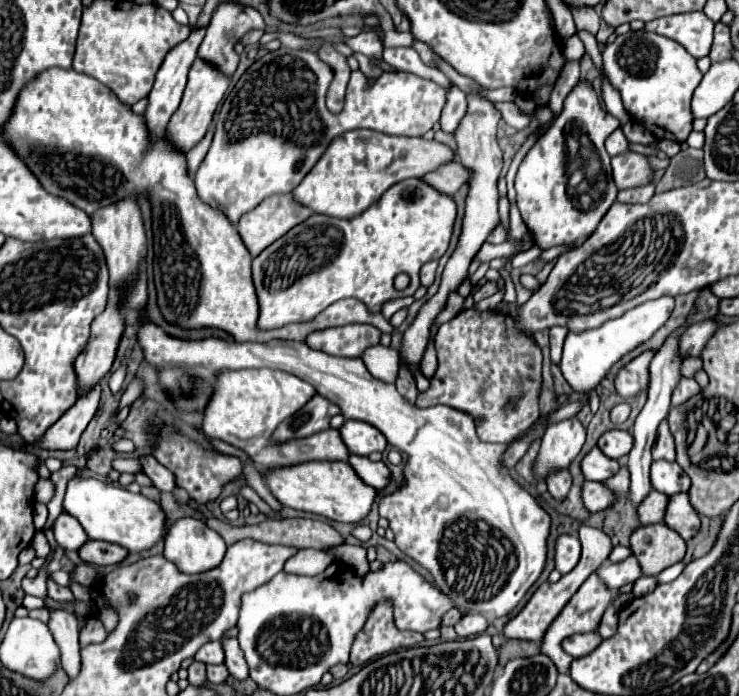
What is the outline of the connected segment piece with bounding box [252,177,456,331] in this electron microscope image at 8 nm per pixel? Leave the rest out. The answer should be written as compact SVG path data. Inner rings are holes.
M414 177L392 185L380 199L378 205L370 205L366 213L354 219L336 219L326 215L310 215L300 225L292 227L278 241L268 245L254 261L252 261L252 281L258 295L260 317L258 329L270 331L290 323L312 321L318 313L322 313L328 305L338 299L354 297L360 299L370 313L380 313L382 305L398 299L410 297L420 287L420 267L428 261L438 261L450 243L456 221L456 203L450 195L440 193L426 181ZM398 273L410 275L410 287L406 291L394 289L394 277Z

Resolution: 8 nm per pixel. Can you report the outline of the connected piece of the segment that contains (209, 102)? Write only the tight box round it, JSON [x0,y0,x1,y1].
[168,59,230,151]

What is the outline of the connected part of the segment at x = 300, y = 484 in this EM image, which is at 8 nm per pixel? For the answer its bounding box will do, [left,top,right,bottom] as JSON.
[266,461,378,523]

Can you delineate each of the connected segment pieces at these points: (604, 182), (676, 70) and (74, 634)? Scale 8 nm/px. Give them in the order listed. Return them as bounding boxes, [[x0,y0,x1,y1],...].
[[516,79,620,249],[602,31,702,143],[48,611,82,679]]

